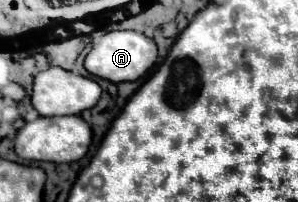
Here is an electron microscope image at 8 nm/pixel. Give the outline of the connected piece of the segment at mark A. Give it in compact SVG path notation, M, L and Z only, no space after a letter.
M111 31L101 37L99 43L91 47L91 51L85 57L85 69L95 75L103 77L111 83L123 83L123 81L137 81L143 77L157 61L157 45L153 39L149 39L143 33L137 31Z

